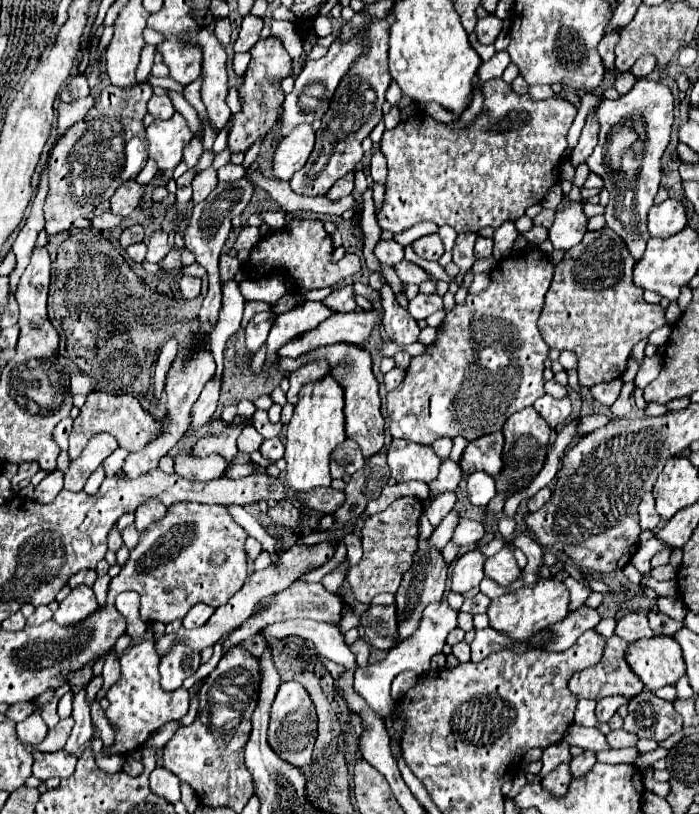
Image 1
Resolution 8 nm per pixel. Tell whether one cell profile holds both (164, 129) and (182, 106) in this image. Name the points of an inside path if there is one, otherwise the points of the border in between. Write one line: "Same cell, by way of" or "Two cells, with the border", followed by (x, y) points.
Two cells, with the border (176, 111), (179, 112), (179, 114), (181, 114), (183, 118), (185, 118), (187, 124), (189, 125), (189, 128), (194, 132), (194, 135)

